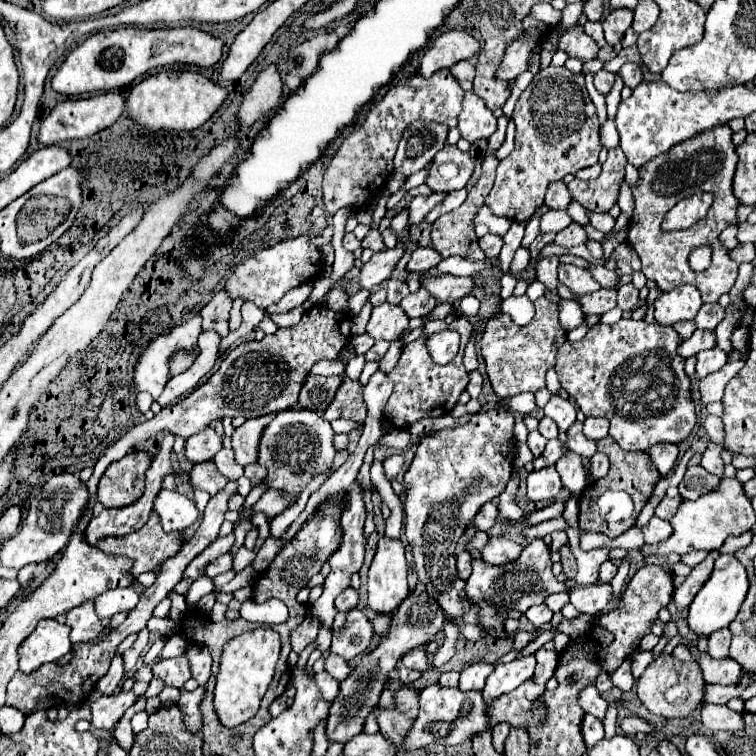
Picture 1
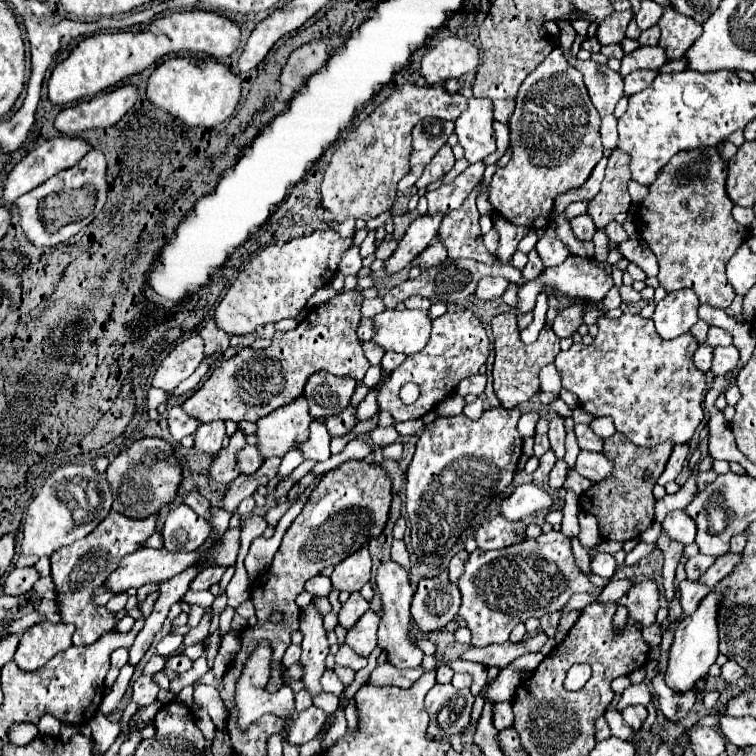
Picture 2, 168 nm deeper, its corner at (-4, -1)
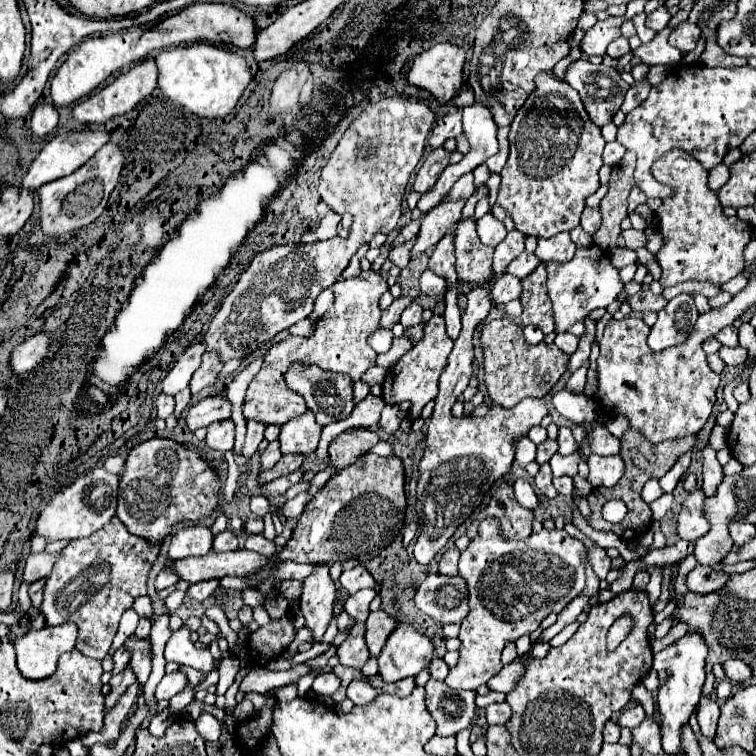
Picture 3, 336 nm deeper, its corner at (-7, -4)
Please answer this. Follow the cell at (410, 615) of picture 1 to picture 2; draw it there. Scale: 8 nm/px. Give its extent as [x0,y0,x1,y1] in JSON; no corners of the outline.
[412,578,460,634]

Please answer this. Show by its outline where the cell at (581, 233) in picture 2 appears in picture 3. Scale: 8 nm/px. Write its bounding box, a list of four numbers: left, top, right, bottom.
[581,207,601,235]

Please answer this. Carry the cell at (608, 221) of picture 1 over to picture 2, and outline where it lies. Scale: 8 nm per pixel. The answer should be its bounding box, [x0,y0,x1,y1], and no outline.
[604,222,628,244]

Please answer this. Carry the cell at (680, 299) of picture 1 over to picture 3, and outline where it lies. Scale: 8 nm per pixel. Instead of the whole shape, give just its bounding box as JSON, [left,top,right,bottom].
[649,295,697,351]

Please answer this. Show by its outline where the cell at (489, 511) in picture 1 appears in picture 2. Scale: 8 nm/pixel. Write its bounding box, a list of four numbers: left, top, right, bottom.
[498,484,554,520]

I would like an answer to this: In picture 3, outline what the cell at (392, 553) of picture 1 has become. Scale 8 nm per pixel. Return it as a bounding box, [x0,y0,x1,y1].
[379,623,433,683]

